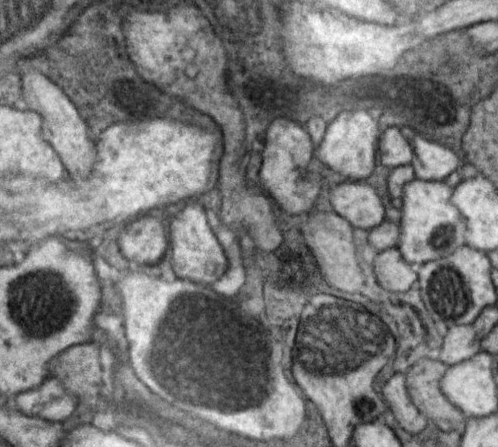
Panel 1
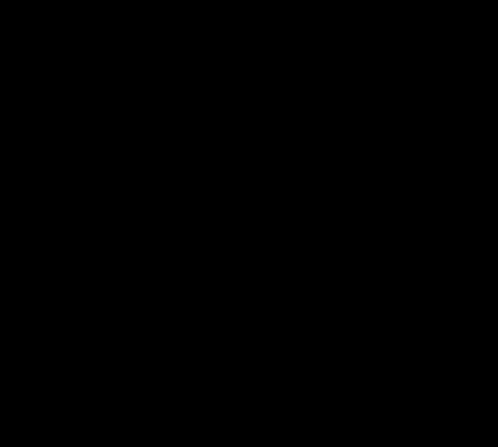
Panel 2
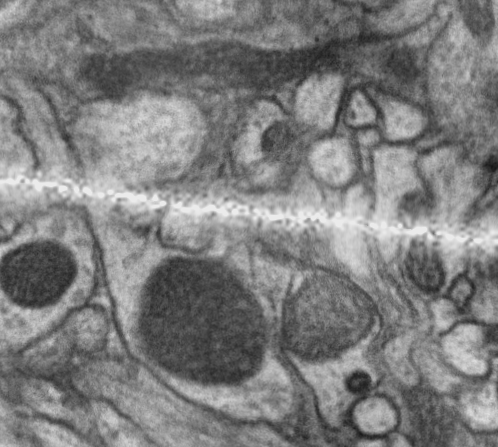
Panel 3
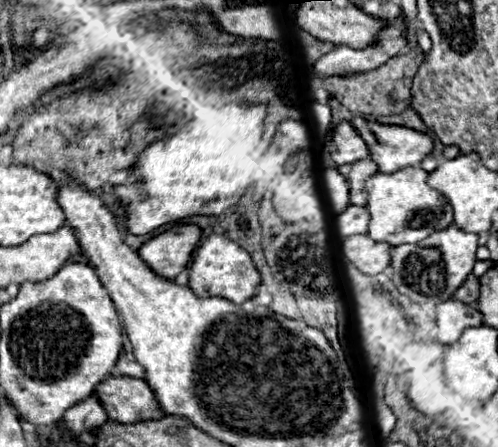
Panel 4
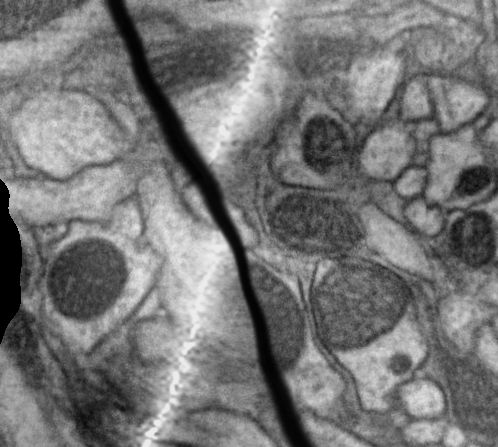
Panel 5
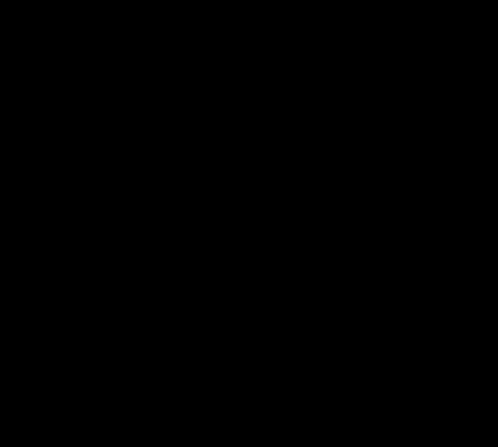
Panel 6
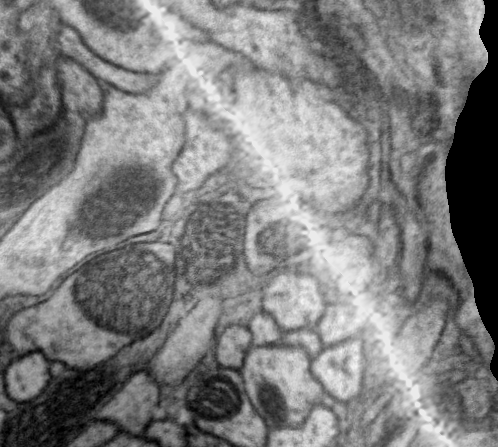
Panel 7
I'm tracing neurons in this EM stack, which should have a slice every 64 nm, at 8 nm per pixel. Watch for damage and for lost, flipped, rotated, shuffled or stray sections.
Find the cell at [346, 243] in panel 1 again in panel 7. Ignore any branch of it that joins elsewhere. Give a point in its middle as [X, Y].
[185, 350]

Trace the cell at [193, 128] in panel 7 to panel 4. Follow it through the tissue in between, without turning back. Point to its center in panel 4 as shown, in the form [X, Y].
[221, 267]

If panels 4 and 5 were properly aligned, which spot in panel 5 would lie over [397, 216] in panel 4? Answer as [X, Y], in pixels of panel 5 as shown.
[447, 180]

